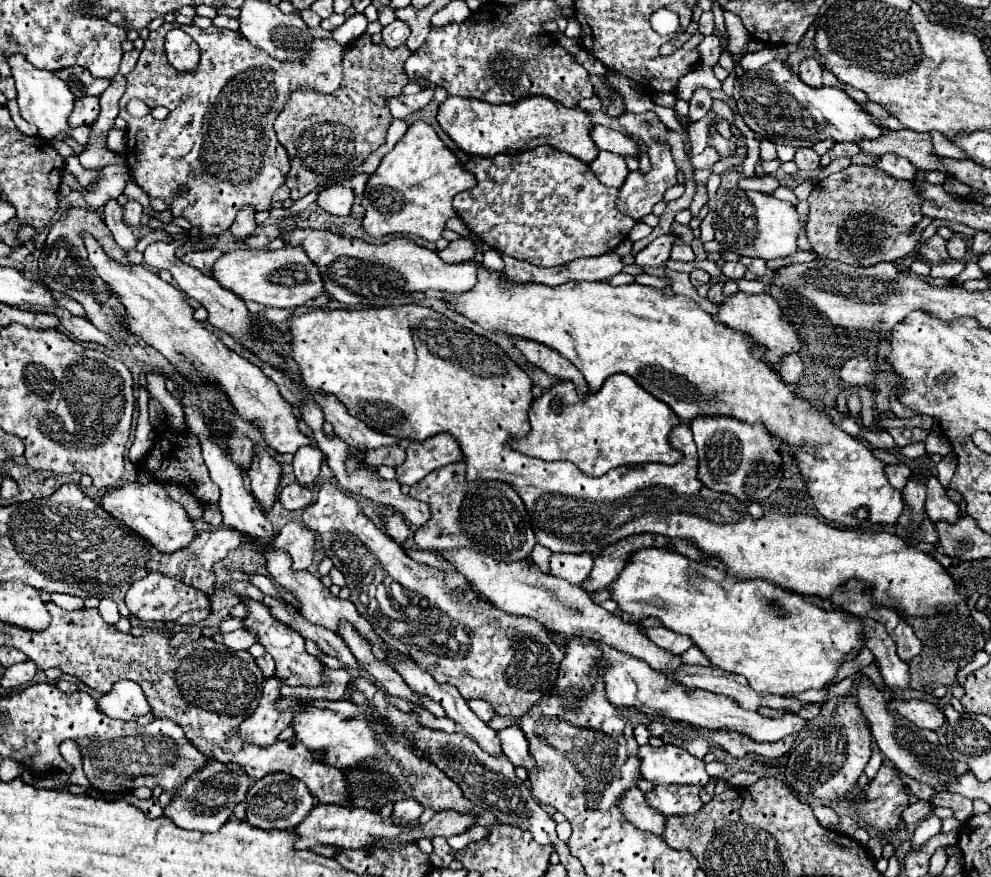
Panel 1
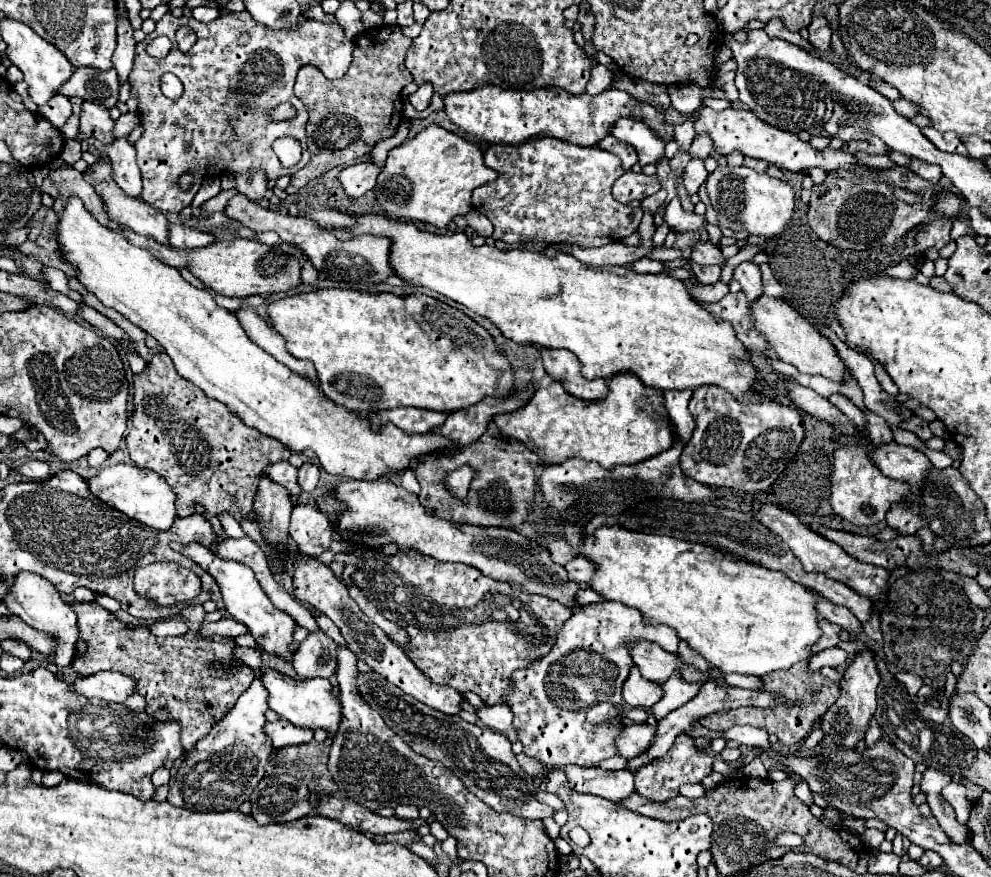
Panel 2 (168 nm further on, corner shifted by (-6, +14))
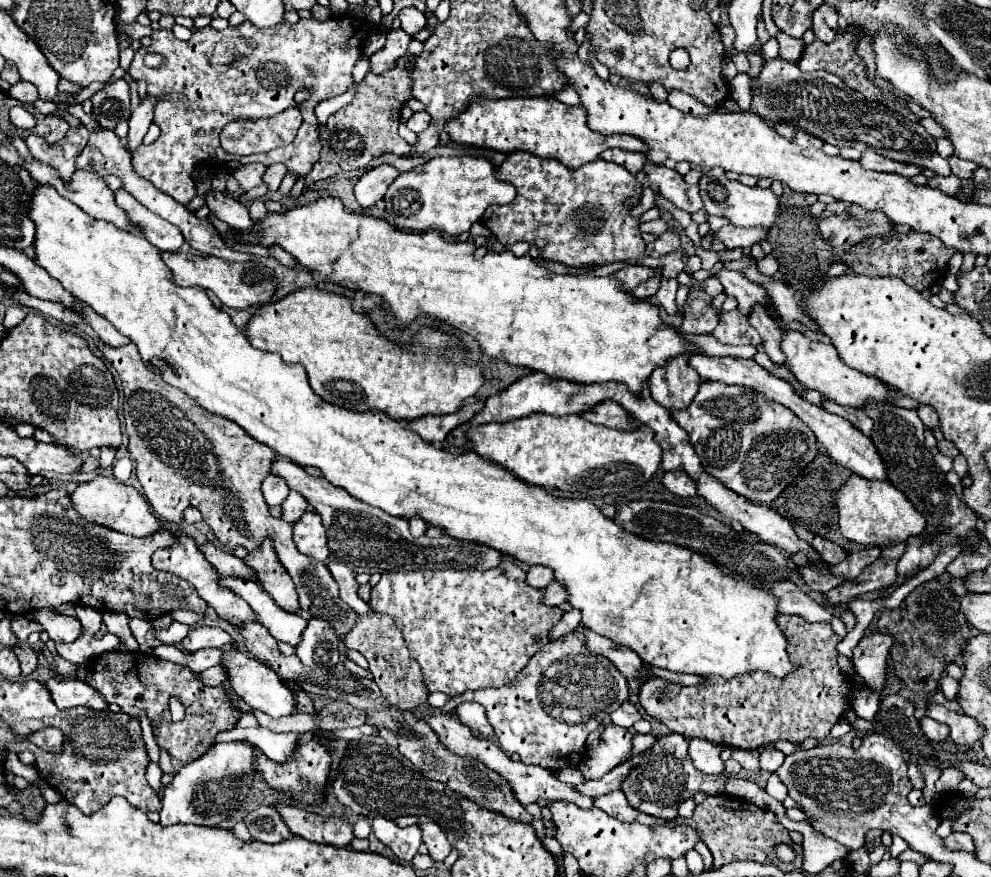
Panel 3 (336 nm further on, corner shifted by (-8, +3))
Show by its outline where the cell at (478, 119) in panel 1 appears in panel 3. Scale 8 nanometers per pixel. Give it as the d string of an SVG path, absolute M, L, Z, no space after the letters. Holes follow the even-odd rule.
M510 97L510 99L474 99L466 111L444 125L448 137L462 145L476 145L500 153L528 151L538 157L560 159L566 167L578 169L596 161L602 151L620 147L626 151L646 153L650 147L634 135L600 135L588 127L586 109L570 107L554 97Z

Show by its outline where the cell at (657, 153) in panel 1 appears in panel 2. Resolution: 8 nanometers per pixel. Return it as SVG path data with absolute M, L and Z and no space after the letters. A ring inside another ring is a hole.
M626 170L612 188L612 196L618 202L630 202L630 200L644 200L646 196L654 194L660 190L658 178L656 176L646 176L646 174L636 174L632 170Z

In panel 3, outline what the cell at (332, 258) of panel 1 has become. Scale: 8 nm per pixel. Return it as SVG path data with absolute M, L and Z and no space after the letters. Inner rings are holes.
M210 191L206 195L206 205L210 207L210 211L224 221L228 227L238 229L238 231L246 231L252 227L252 219L248 215L248 207L238 203L232 197L224 197L222 193L214 193Z

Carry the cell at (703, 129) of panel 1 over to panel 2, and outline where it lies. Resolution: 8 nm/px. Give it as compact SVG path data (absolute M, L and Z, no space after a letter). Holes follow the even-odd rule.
M696 136L690 150L688 150L688 154L692 158L702 158L702 160L708 158L712 154L712 140L708 136Z

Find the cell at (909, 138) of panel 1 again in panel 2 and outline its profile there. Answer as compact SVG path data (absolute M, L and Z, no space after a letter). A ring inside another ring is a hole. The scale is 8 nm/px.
M932 126L924 128L924 136L942 152L952 152L952 154L968 154L962 138L956 132L938 132Z

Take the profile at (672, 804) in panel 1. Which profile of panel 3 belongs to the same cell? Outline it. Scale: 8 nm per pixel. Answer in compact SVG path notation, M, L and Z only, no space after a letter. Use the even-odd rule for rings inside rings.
M670 733L660 737L650 751L644 751L644 763L634 767L628 775L628 779L622 783L622 791L628 797L628 803L636 807L638 811L644 811L646 815L662 817L662 819L676 819L678 805L684 799L694 797L698 791L704 791L708 795L720 795L724 793L726 775L706 775L700 773L690 757L688 757L688 739L678 733Z

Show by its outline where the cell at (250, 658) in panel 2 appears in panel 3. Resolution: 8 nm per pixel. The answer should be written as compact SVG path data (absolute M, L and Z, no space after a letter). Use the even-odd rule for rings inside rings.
M216 665L216 667L210 667L210 669L202 671L200 677L206 685L222 685L224 681L228 681L228 671L226 671L226 667Z

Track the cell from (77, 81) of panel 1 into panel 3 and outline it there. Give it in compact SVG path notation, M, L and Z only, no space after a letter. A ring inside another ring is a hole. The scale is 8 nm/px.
M124 79L108 83L104 89L94 93L90 101L94 107L92 113L96 121L106 129L114 129L116 123L126 121L130 117L130 95L128 83Z

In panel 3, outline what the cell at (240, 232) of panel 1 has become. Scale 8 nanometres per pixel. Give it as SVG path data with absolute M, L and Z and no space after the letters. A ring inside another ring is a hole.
M254 163L254 165L244 165L244 167L236 169L232 175L234 175L234 179L240 183L240 187L244 191L250 191L250 189L264 183L264 171L266 171L264 165Z

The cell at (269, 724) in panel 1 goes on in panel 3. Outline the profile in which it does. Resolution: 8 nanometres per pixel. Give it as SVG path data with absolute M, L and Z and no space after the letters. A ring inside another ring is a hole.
M248 741L214 743L200 759L182 765L180 771L174 775L172 783L164 789L160 823L162 825L192 823L192 825L216 827L218 823L238 815L242 803L252 793L252 783L256 779L254 759L256 759L256 747L250 745Z

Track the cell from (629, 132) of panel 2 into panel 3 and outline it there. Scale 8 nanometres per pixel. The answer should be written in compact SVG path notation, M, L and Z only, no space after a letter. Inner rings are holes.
M646 161L644 165L646 179L654 185L658 185L658 191L670 199L678 209L684 209L686 213L696 213L702 209L702 199L698 193L698 185L686 185L680 173L674 169L666 169L664 165L656 165Z

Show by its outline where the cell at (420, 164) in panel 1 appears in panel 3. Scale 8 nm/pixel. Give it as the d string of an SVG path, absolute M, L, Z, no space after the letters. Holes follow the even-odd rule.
M462 155L462 157L432 157L414 169L400 173L384 195L388 221L396 229L424 233L442 231L446 235L460 235L476 223L488 205L510 203L516 189L510 183L494 177L494 167L488 159Z

